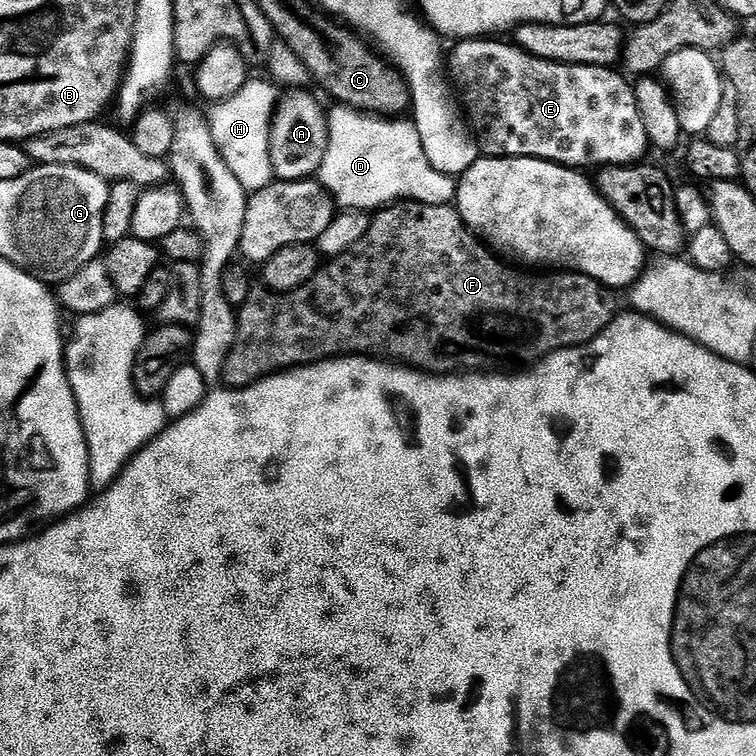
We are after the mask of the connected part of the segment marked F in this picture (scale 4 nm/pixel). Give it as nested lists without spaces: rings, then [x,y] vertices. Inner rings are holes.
[[[406,200],[397,202],[381,207],[377,216],[373,215],[368,221],[368,229],[366,234],[362,234],[362,238],[358,238],[358,242],[350,250],[346,250],[340,256],[329,259],[327,263],[321,267],[320,271],[316,272],[310,279],[303,284],[293,289],[292,292],[275,292],[273,290],[256,290],[249,296],[248,301],[244,303],[238,310],[237,318],[234,320],[234,339],[231,341],[228,349],[228,357],[224,360],[222,369],[222,380],[227,387],[230,388],[247,388],[249,384],[256,383],[257,380],[263,380],[265,376],[271,376],[278,372],[283,372],[293,366],[303,366],[305,364],[317,364],[320,360],[331,360],[338,356],[351,356],[353,354],[358,356],[371,356],[373,358],[387,358],[392,362],[403,362],[411,367],[419,368],[421,370],[431,370],[437,374],[452,374],[457,370],[504,370],[507,369],[507,364],[520,364],[516,366],[531,366],[541,358],[550,355],[552,352],[557,352],[563,348],[573,348],[579,344],[590,342],[595,336],[601,332],[614,318],[614,311],[612,312],[612,296],[613,293],[605,288],[603,284],[598,283],[594,278],[584,276],[581,272],[573,272],[571,270],[556,270],[551,274],[544,274],[548,276],[531,276],[531,271],[521,270],[519,267],[513,266],[511,263],[505,262],[501,257],[497,256],[495,252],[489,250],[477,238],[472,231],[470,231],[464,224],[464,220],[460,216],[459,210],[452,204],[419,204],[416,200]]]

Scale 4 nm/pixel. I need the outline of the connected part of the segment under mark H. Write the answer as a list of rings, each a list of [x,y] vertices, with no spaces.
[[[249,79],[238,94],[232,95],[230,99],[217,101],[208,112],[211,137],[214,138],[215,146],[231,173],[250,194],[264,189],[274,178],[268,136],[280,96],[276,94],[277,87],[267,79],[264,80]]]

